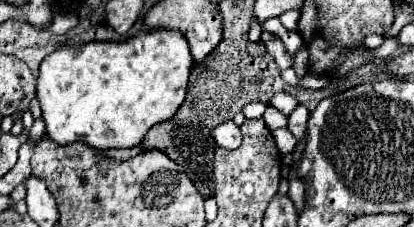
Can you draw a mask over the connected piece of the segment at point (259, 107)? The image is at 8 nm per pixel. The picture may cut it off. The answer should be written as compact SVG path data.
M252 102L252 104L246 104L242 112L244 112L246 118L260 118L264 114L266 106L268 106L266 102Z

